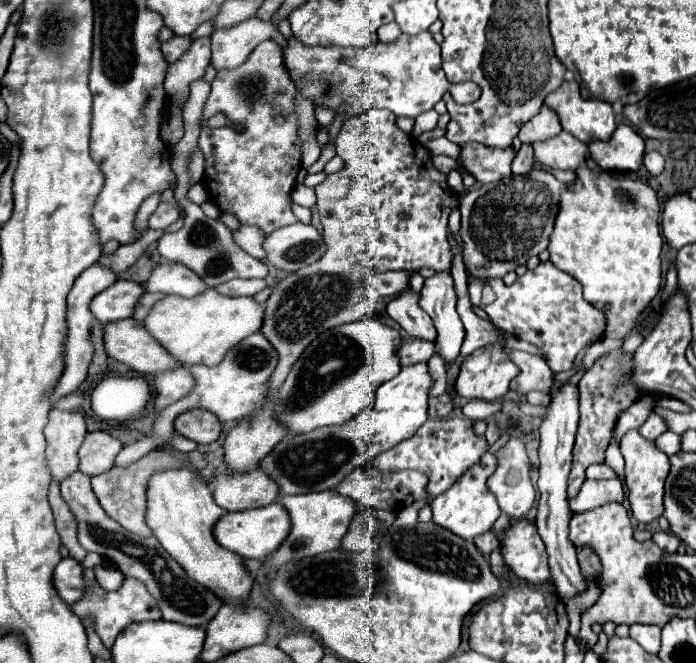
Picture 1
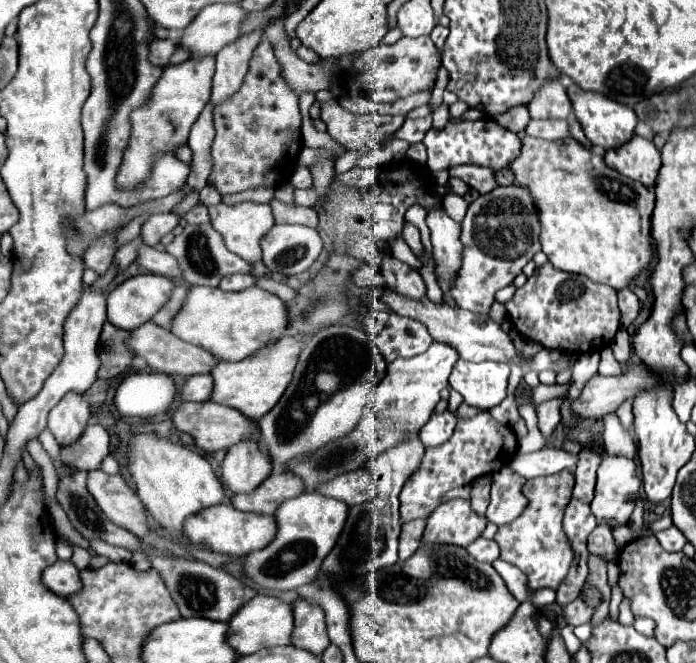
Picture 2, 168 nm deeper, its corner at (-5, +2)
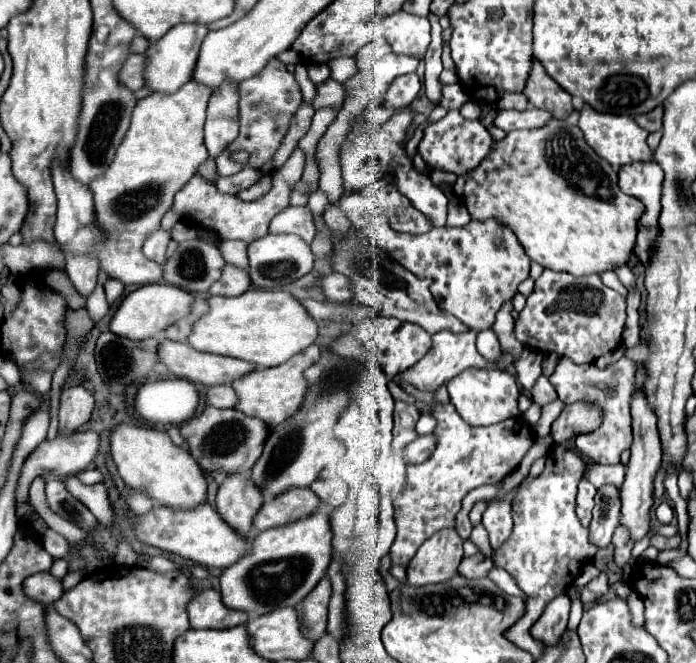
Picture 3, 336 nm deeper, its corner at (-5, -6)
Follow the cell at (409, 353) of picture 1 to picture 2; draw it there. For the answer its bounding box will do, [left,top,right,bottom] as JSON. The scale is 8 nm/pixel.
[364,310,432,364]

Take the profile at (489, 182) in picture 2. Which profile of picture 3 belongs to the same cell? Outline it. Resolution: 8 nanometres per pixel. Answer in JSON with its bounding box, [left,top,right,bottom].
[454,120,644,276]

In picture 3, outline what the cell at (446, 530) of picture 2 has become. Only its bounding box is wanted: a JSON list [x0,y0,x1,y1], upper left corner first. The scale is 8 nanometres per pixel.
[406,528,464,586]

